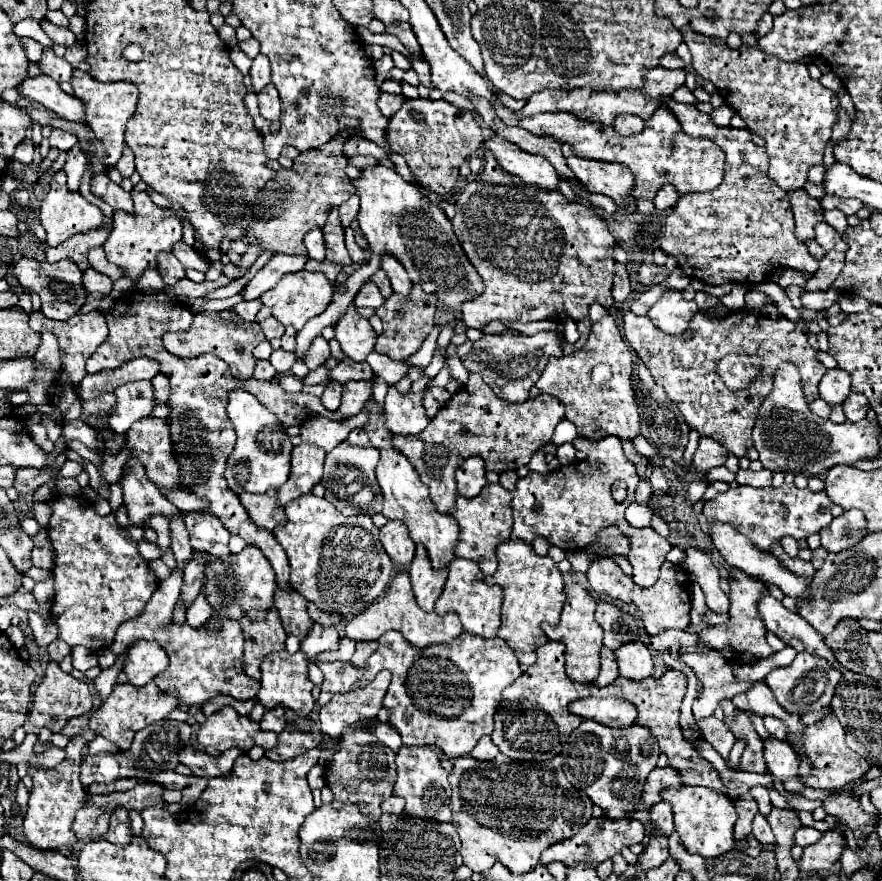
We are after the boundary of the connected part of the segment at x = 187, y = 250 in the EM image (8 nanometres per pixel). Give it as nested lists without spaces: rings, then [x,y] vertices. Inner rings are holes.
[[[178,241],[174,247],[172,247],[172,253],[178,257],[178,261],[184,265],[184,267],[190,267],[190,269],[196,269],[196,271],[202,271],[206,273],[206,269],[210,267],[208,261],[204,261],[192,247],[188,247],[184,241]]]

